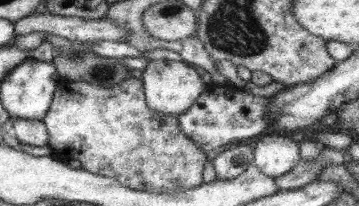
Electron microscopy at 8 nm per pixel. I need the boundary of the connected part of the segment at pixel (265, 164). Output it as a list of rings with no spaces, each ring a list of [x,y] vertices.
[[[265,135],[253,148],[253,164],[276,179],[288,174],[301,163],[303,159],[299,155],[299,145],[290,137]]]

